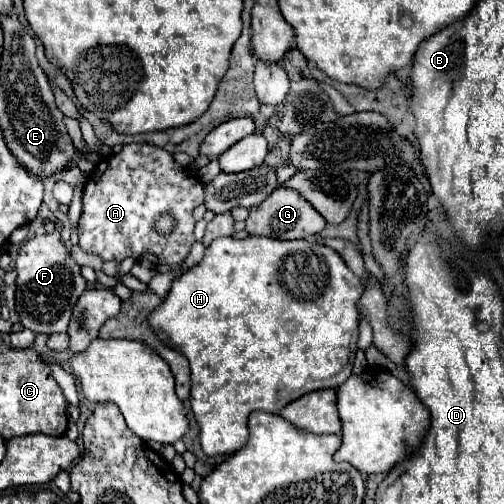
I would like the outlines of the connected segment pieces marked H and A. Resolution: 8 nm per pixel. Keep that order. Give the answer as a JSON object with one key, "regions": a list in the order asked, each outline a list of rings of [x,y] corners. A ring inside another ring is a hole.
{"regions":[[[[224,237],[224,239],[216,239],[206,249],[204,259],[198,265],[186,269],[172,283],[168,295],[164,297],[162,305],[158,305],[152,311],[152,317],[148,319],[148,323],[154,327],[154,331],[160,337],[160,341],[164,341],[168,347],[184,353],[184,357],[190,363],[190,369],[192,369],[190,405],[192,405],[192,411],[194,411],[194,419],[196,419],[196,423],[200,427],[202,451],[208,457],[230,455],[230,453],[242,449],[242,445],[246,443],[244,441],[244,433],[246,433],[248,415],[252,411],[258,411],[258,409],[260,411],[268,411],[268,413],[278,413],[284,407],[284,411],[282,411],[284,419],[290,421],[292,425],[296,425],[298,429],[310,431],[314,435],[326,435],[326,433],[340,435],[340,419],[338,419],[338,413],[336,413],[336,391],[330,389],[330,387],[342,385],[350,377],[350,373],[352,373],[352,361],[354,361],[356,341],[358,341],[358,319],[360,319],[360,313],[356,309],[356,301],[360,299],[362,291],[364,291],[362,281],[346,267],[344,259],[336,251],[332,251],[330,247],[318,245],[318,243],[308,243],[306,239],[278,241],[278,239],[268,239],[268,237],[246,237],[246,239]]],[[[128,143],[118,155],[102,163],[102,173],[98,163],[88,177],[82,195],[78,245],[104,261],[134,257],[154,265],[182,263],[194,245],[196,221],[192,211],[202,205],[202,201],[202,181],[188,175],[184,167],[176,167],[174,157],[166,149],[148,143]],[[160,215],[170,215],[176,221],[172,233],[158,233],[154,229]]]]}

